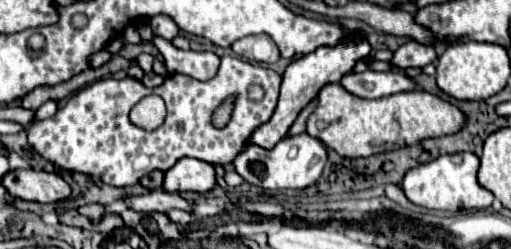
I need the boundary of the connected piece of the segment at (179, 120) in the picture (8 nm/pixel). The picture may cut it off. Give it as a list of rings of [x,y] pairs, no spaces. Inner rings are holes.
[[[221,57],[221,65],[219,71],[213,79],[207,81],[199,81],[199,79],[191,79],[189,75],[167,75],[165,83],[153,89],[147,89],[141,81],[125,77],[125,79],[99,79],[93,85],[87,85],[83,89],[79,89],[75,95],[69,97],[67,105],[63,109],[59,109],[53,117],[43,119],[43,121],[35,121],[29,129],[29,145],[47,161],[59,165],[61,169],[69,169],[69,171],[77,171],[77,173],[85,173],[91,177],[99,177],[103,183],[113,185],[113,187],[127,187],[127,185],[135,185],[139,183],[139,179],[155,169],[167,171],[171,169],[179,159],[183,157],[195,157],[207,163],[215,163],[215,165],[227,165],[235,159],[235,155],[239,155],[245,139],[263,123],[267,123],[267,119],[271,119],[275,107],[277,107],[277,99],[279,99],[279,87],[281,87],[281,75],[277,75],[273,69],[263,67],[259,63],[249,63],[237,57]],[[249,85],[261,85],[265,91],[265,97],[261,101],[249,101]],[[219,93],[237,93],[237,103],[231,115],[231,121],[225,129],[215,129],[211,125],[211,113],[219,107]],[[145,95],[159,95],[165,105],[167,105],[167,117],[163,121],[161,127],[157,127],[155,131],[145,131],[137,125],[133,125],[129,121],[129,111],[133,109],[133,105],[139,103],[139,99],[143,99]]]

